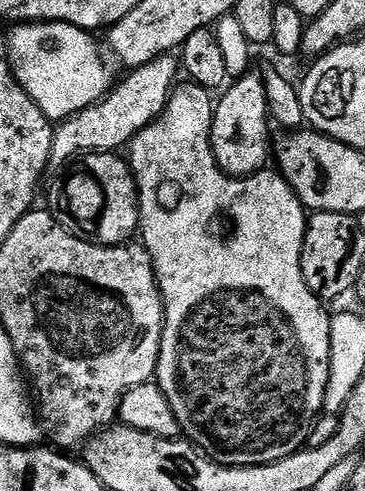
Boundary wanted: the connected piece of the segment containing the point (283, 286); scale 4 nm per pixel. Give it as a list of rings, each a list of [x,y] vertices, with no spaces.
[[[183,81],[171,93],[162,115],[147,124],[128,147],[130,170],[138,184],[140,238],[142,234],[141,241],[150,253],[158,290],[162,293],[162,339],[156,385],[164,392],[185,441],[201,451],[210,461],[219,462],[221,466],[267,466],[276,460],[284,460],[284,456],[292,456],[307,445],[314,423],[323,413],[322,405],[328,402],[331,315],[326,314],[322,307],[325,306],[323,299],[316,297],[304,280],[302,245],[308,221],[306,207],[277,169],[263,168],[244,178],[232,178],[218,167],[210,150],[210,129],[215,105],[211,91],[197,86],[195,82]]]

